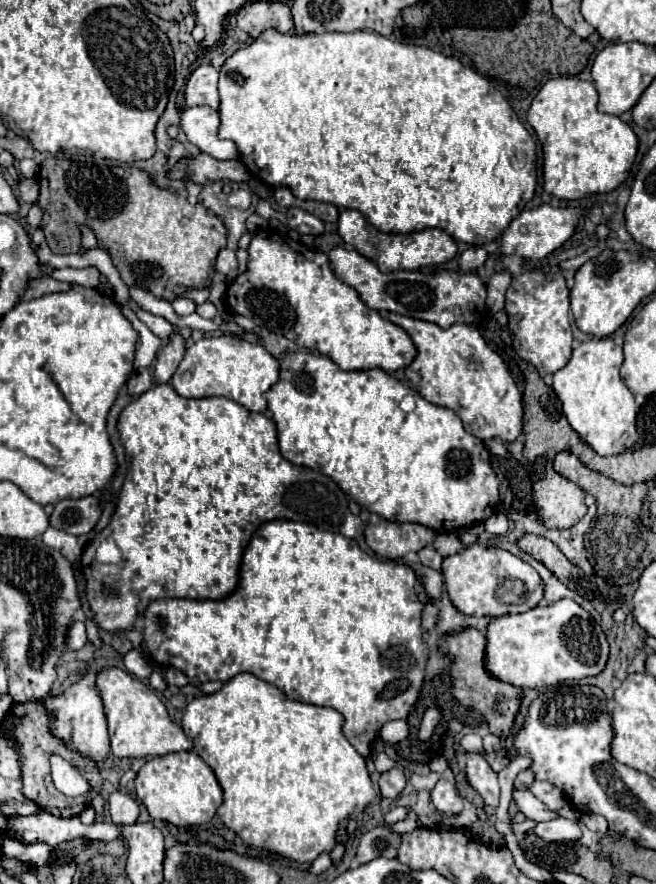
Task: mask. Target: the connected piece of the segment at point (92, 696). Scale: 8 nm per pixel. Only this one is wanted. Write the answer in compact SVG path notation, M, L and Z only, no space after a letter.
M94 671L84 673L84 677L78 683L74 683L58 697L48 697L44 705L46 711L50 713L50 729L54 737L58 737L66 747L78 751L82 757L88 757L92 761L104 761L110 753L110 739L102 699L98 695L94 679L96 679Z

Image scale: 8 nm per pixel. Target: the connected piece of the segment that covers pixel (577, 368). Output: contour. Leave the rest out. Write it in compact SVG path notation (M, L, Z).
M610 337L580 343L566 367L554 373L554 393L562 403L562 411L570 427L586 441L598 455L618 455L630 449L636 439L636 413L634 395L620 379L620 365L624 361L622 347L614 345Z

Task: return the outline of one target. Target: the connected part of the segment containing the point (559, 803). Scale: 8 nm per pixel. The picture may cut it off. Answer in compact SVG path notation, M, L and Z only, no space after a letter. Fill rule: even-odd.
M534 781L534 783L530 785L530 791L532 791L548 809L552 809L552 811L562 809L562 807L568 803L566 797L562 795L562 791L556 789L554 785L546 783L546 781Z

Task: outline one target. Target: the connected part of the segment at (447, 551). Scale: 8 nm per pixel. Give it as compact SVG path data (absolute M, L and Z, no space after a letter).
M438 535L436 541L434 541L434 547L442 557L450 557L450 555L456 555L456 553L462 551L460 539L458 537L450 537L450 535Z

